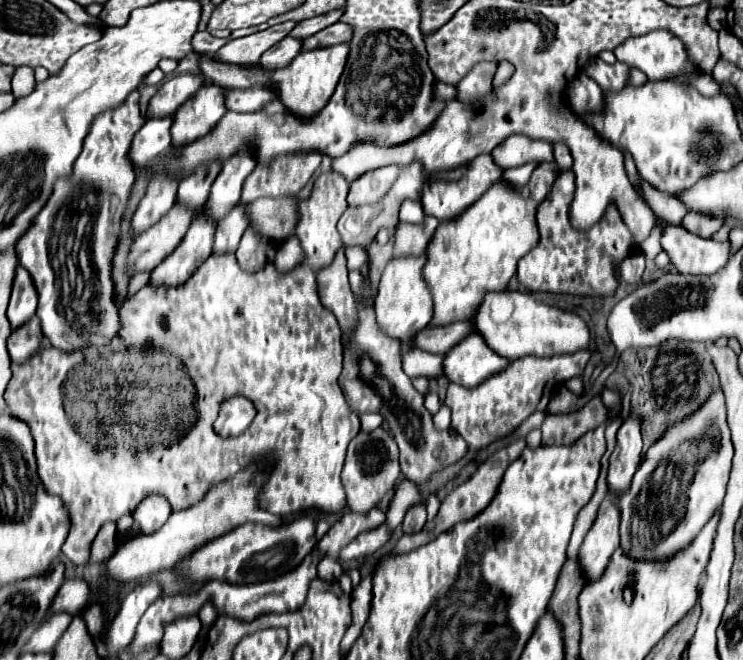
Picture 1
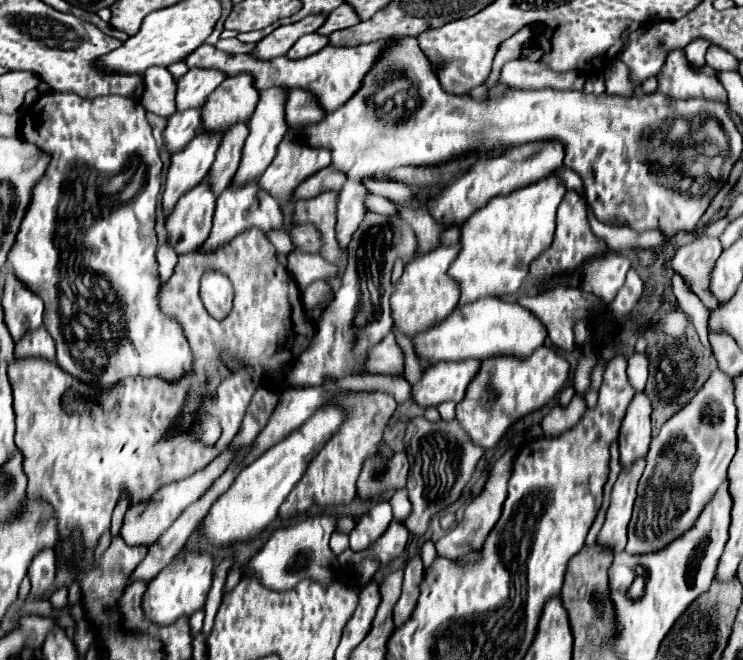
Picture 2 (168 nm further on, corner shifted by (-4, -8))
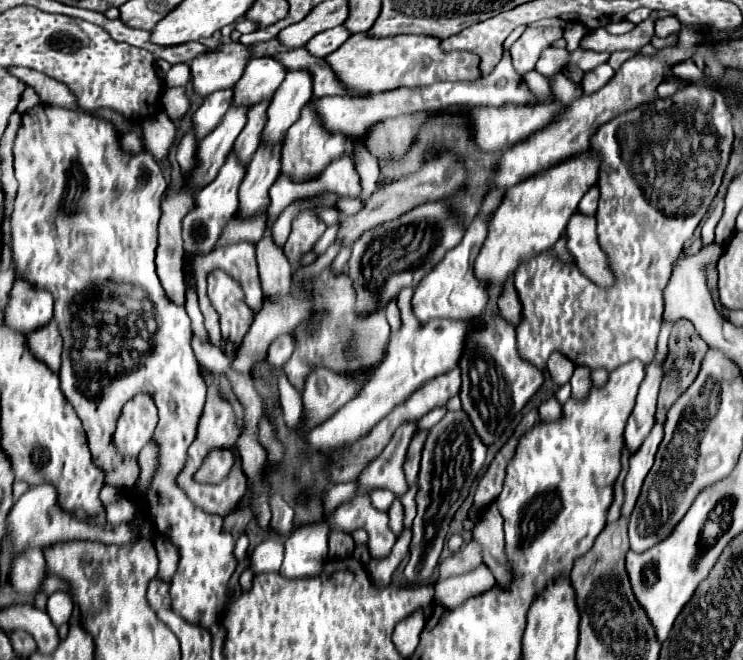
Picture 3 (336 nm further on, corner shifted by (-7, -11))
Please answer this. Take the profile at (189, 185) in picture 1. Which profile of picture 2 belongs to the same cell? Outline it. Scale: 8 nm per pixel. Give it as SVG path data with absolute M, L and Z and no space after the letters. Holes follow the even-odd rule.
M246 123L232 125L232 129L228 129L228 133L224 135L224 141L220 143L218 153L216 153L216 161L208 173L208 181L216 195L220 195L224 191L224 187L230 185L232 177L236 175L246 137L248 137Z

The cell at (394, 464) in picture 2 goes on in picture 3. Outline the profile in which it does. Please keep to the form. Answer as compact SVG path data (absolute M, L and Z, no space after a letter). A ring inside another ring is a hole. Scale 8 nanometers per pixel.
M419 430L413 436L413 440L411 440L409 448L407 448L407 456L405 456L403 470L405 470L405 478L407 478L407 484L409 486L415 484L415 480L417 480L417 472L419 472L419 462L421 462L421 450L423 450L425 436L427 436L427 430Z

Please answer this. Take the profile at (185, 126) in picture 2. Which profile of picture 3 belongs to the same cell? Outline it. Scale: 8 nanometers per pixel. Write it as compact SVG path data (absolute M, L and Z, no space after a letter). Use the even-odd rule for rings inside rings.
M219 90L203 100L203 104L193 114L193 132L197 142L201 142L221 122L229 106L231 106L231 90Z

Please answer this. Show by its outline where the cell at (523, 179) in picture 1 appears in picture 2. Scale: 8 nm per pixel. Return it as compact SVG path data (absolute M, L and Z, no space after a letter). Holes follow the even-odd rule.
M560 167L560 171L558 171L558 173L562 173L562 181L564 181L566 189L576 191L578 195L584 195L584 185L582 185L582 181L580 181L578 173L572 173L572 171L570 171L570 169L566 169L566 167Z

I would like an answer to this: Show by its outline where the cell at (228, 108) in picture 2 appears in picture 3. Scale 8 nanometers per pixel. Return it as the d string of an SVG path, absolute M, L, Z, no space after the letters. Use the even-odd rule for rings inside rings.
M271 58L249 60L245 66L245 76L241 76L241 80L231 88L233 90L231 104L237 108L239 106L251 108L257 102L269 100L275 88L279 88L279 84L283 82L285 74L287 70Z

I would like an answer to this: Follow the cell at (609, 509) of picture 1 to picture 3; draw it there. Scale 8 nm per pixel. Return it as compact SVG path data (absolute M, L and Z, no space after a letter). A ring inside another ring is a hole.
M655 424L655 428L651 430L651 434L643 442L643 446L635 454L631 454L629 472L627 472L625 482L623 482L625 498L623 498L623 504L621 504L621 518L631 516L635 500L637 500L639 490L641 490L641 484L643 484L647 472L653 466L653 458L655 458L655 452L657 452L657 446L659 446L661 438L663 438L663 428L659 424Z

